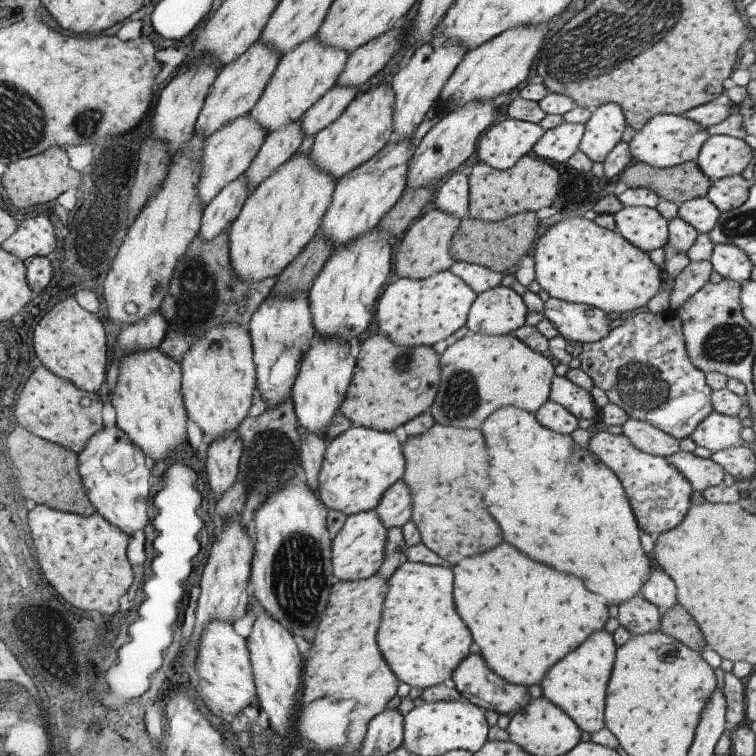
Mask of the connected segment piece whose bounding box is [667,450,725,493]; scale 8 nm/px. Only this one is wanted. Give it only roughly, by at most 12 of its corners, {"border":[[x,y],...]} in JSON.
{"border":[[688,451],[667,456],[694,491],[723,484],[725,470]]}

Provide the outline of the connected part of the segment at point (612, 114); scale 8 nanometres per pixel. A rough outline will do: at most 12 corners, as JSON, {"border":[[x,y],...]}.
{"border":[[616,103],[591,113],[579,144],[603,163],[627,122]]}

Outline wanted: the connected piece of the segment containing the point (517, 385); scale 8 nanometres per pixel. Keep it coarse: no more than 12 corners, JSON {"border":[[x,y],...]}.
{"border":[[470,330],[440,356],[432,418],[480,429],[535,413],[555,361],[515,334]]}

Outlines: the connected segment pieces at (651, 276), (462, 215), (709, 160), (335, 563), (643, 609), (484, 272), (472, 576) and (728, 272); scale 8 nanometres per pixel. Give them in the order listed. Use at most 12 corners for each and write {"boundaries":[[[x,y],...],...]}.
{"boundaries":[[[585,217],[534,250],[550,297],[633,315],[663,269]],[[449,175],[437,190],[438,210],[464,220],[470,214],[470,176]],[[710,135],[696,164],[711,181],[752,160],[744,139]],[[375,509],[347,516],[332,545],[337,581],[378,574],[388,528]],[[641,593],[619,605],[632,637],[660,630],[661,609]],[[455,261],[450,269],[476,294],[502,282],[484,264]],[[510,544],[454,564],[488,667],[540,685],[606,620]],[[716,244],[710,258],[724,279],[750,281],[752,261],[734,244]]]}

